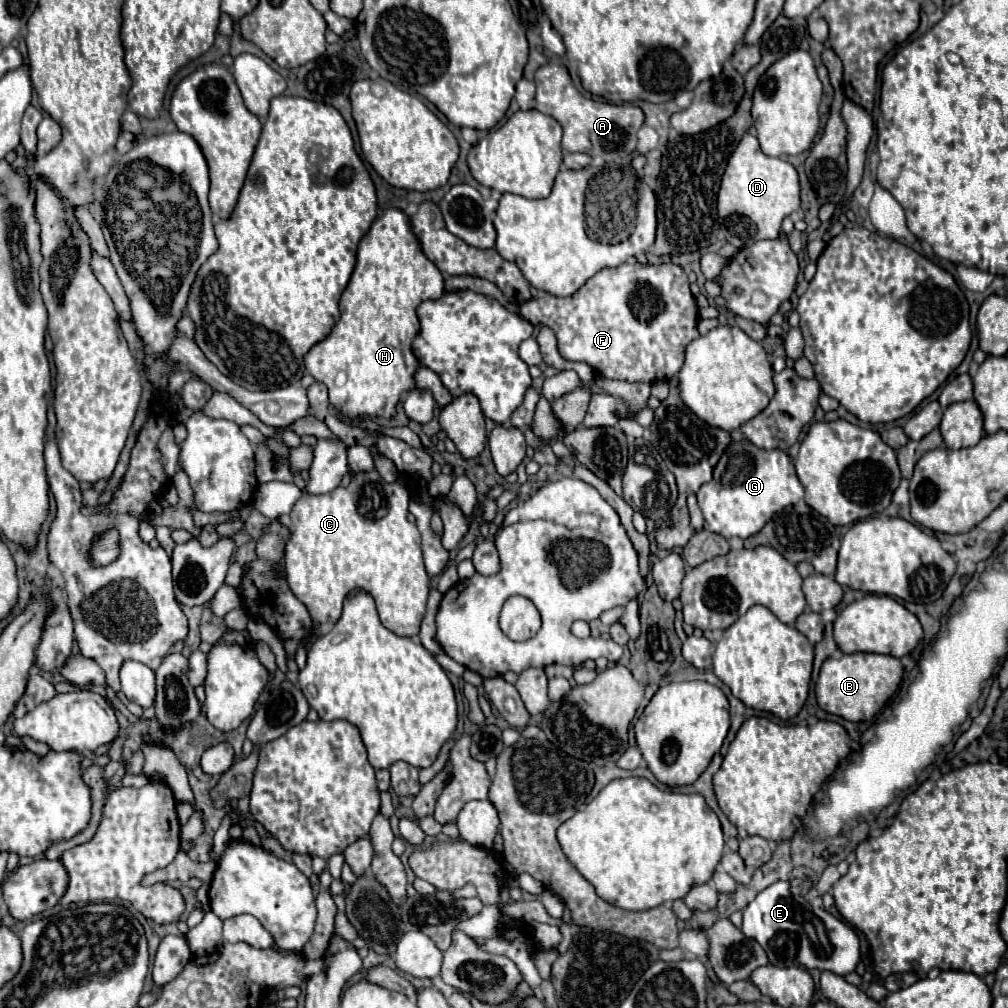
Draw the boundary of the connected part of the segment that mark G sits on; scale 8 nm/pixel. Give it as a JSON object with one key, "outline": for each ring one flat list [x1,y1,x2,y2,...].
{"outline":[[732,440,720,456,712,480,706,482,696,496,708,530,724,538,750,538,760,532,776,512,802,500,804,486,784,450,768,452,756,448,750,440]]}

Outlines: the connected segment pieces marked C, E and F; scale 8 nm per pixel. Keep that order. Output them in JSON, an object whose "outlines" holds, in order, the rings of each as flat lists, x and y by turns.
{"outlines":[[[376,470,356,472,352,482,344,488,338,486,328,494,308,494,294,504,290,514,278,516,276,520,284,524,290,532,284,548,286,580,294,596,308,608,314,622,324,628,332,626,342,614,342,602,352,590,366,590,376,600,380,622,398,636,414,636,420,630,420,622,426,612,428,600,428,574,422,562,420,532,408,522,408,502,410,490,398,482,384,482]],[[776,882,760,892,744,910,742,932,760,942,776,966,806,966,846,976,860,962,860,938,852,926,824,908,812,908,802,896,792,896,788,882]],[[622,264,616,268,604,268,598,274,594,274,590,280,586,280,584,286,580,286,572,296,560,298,560,296,552,296,546,294,542,298,532,298,528,302,524,302,520,306,520,316,526,318,532,324,542,324,542,326,550,326,556,332,558,338,558,350,566,360,576,360,576,362,586,362,590,364,600,376,606,378,614,378,614,380,628,380,628,382,656,382,656,380,668,380,672,376,678,376,678,370,684,364,684,348,688,346,688,342,692,342,698,336,696,324,698,324,698,306,696,300,690,292,690,284,688,284,688,276,686,272,676,266,676,264,658,264,658,266,648,266,648,264]]]}

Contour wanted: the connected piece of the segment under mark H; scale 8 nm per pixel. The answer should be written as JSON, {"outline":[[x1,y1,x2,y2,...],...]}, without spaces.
{"outline":[[386,208,378,216,366,236,358,244,358,260,352,278,342,292,340,312,342,318,332,326,330,334,314,344,304,356,306,370,328,388,330,402,348,418,358,416,384,416,392,418,396,414,396,404,404,392,414,388,414,372,418,370,418,360,412,354,412,340,416,338,420,324,416,308,430,298,440,298,444,294,444,276,434,262,426,258,422,246,412,232,410,218,398,208]]}

